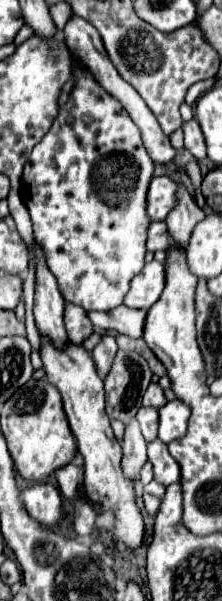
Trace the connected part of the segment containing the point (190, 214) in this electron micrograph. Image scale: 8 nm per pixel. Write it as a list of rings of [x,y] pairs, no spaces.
[[[175,180],[175,184],[179,184],[179,204],[175,204],[175,208],[169,212],[165,222],[167,222],[171,238],[179,246],[181,244],[187,246],[187,240],[189,240],[195,224],[205,218],[205,212],[191,200],[191,196],[181,180]]]

